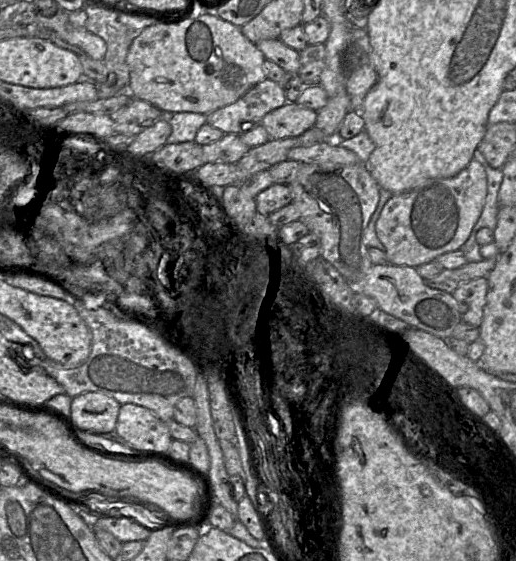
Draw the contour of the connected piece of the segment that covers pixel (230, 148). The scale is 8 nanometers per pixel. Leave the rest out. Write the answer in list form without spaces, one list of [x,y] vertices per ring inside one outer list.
[[[225,134],[220,140],[202,146],[203,163],[236,164],[249,149],[239,135]]]

